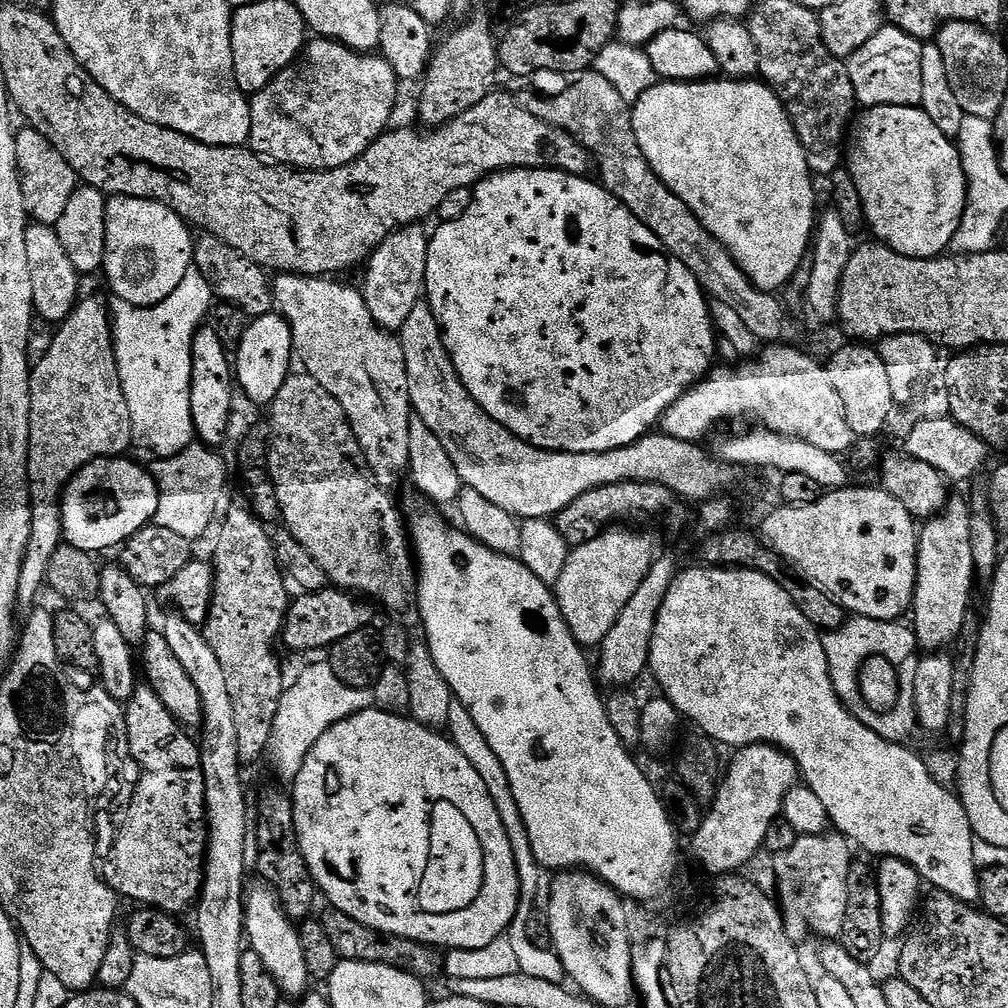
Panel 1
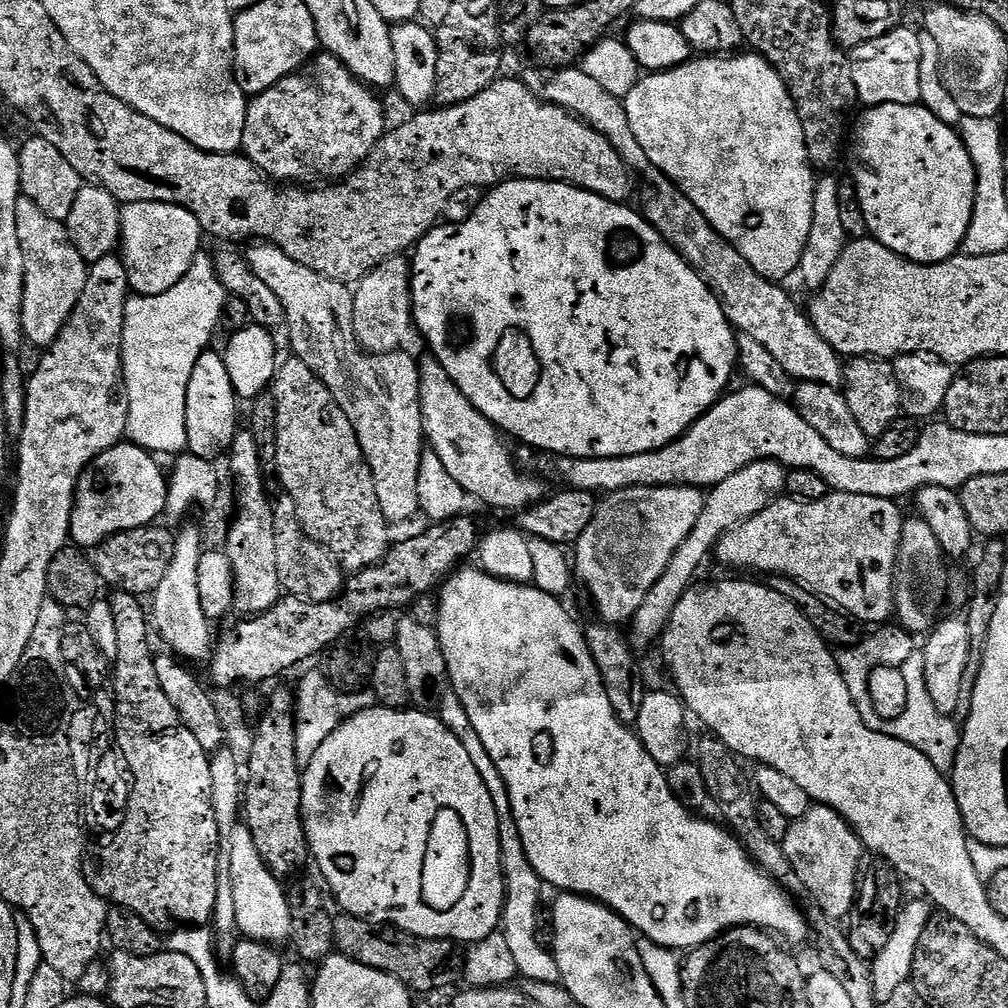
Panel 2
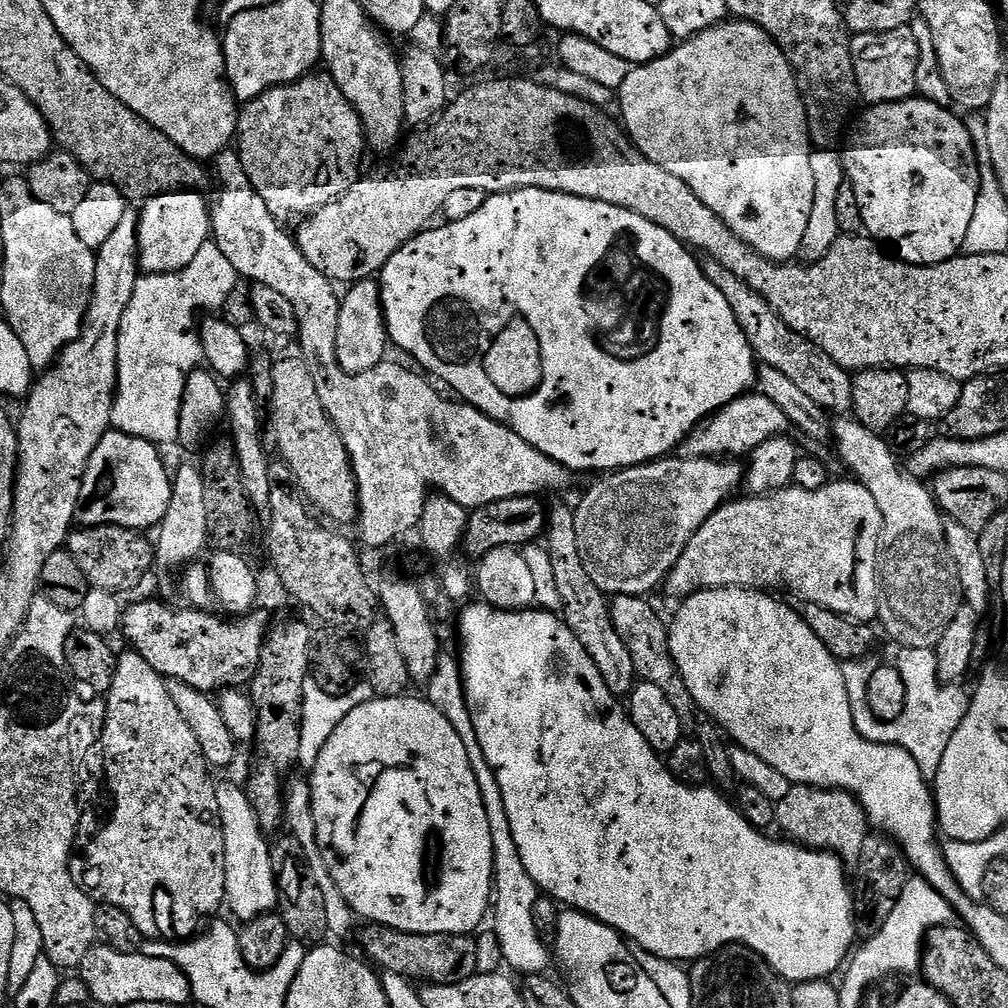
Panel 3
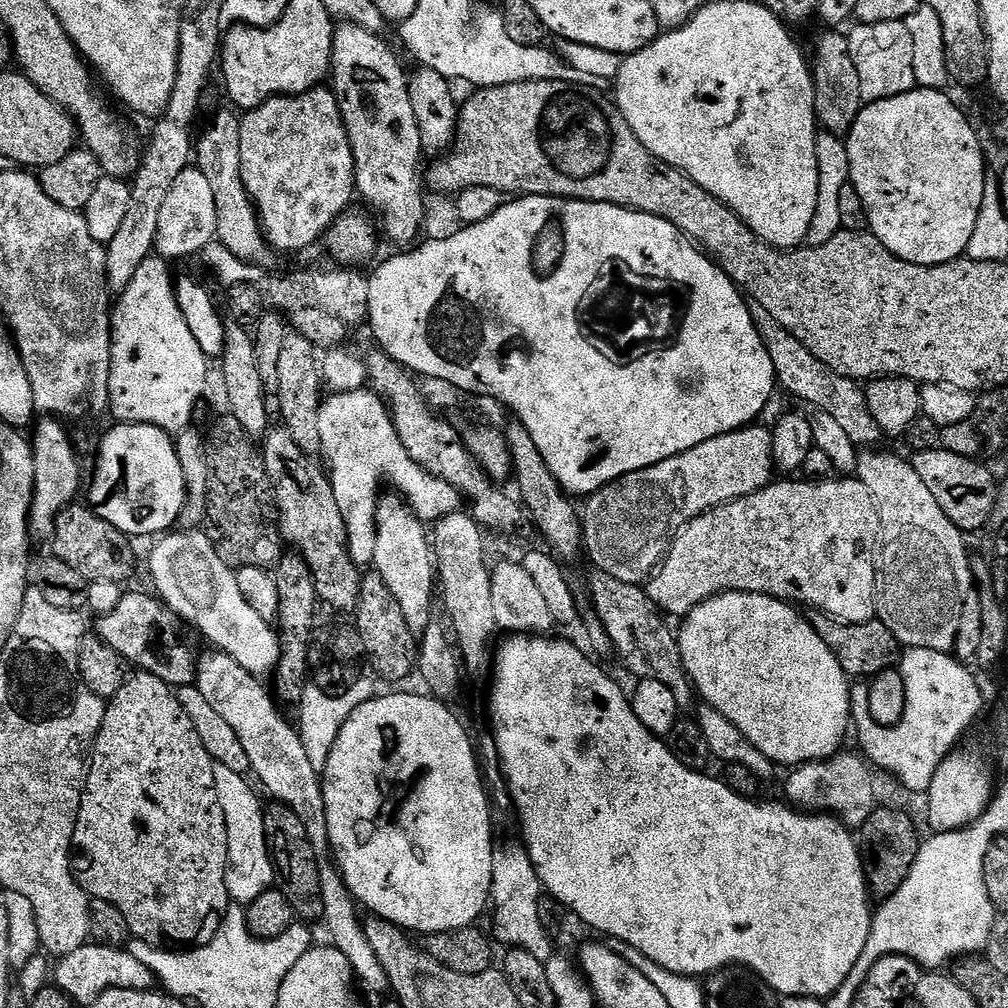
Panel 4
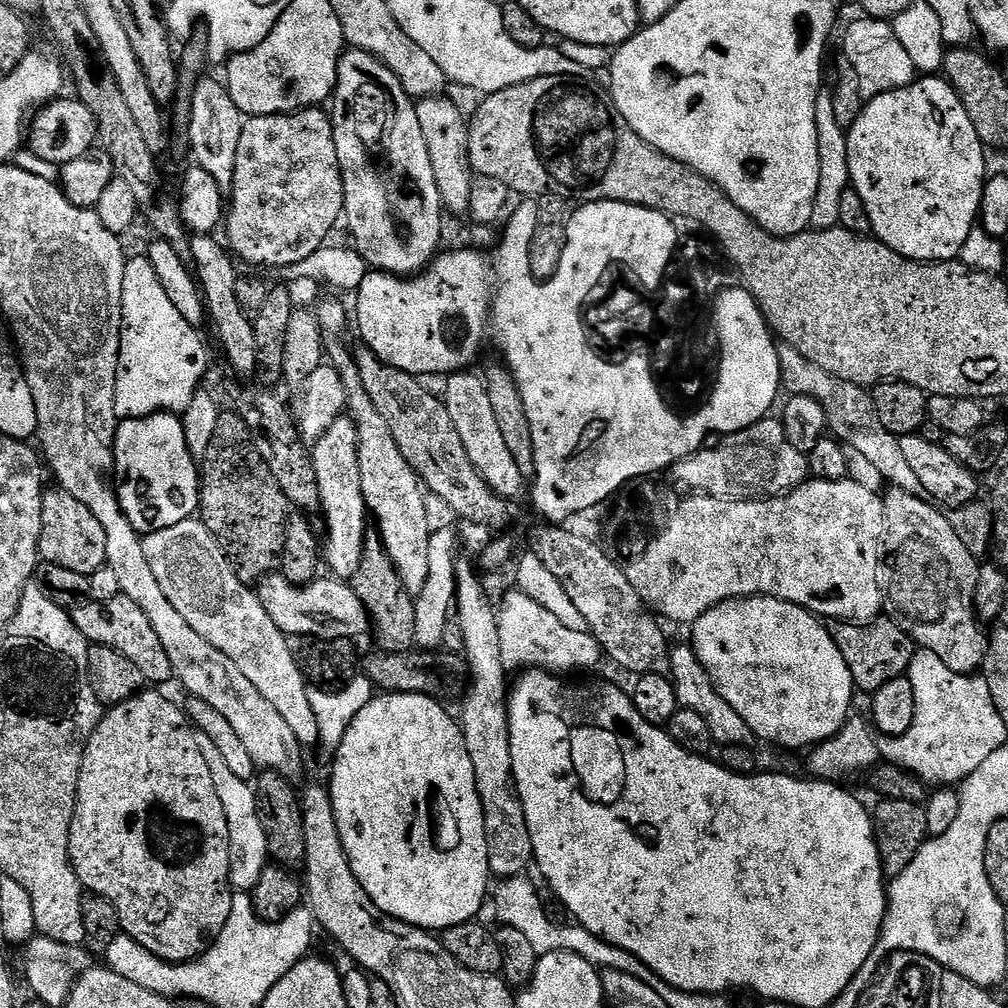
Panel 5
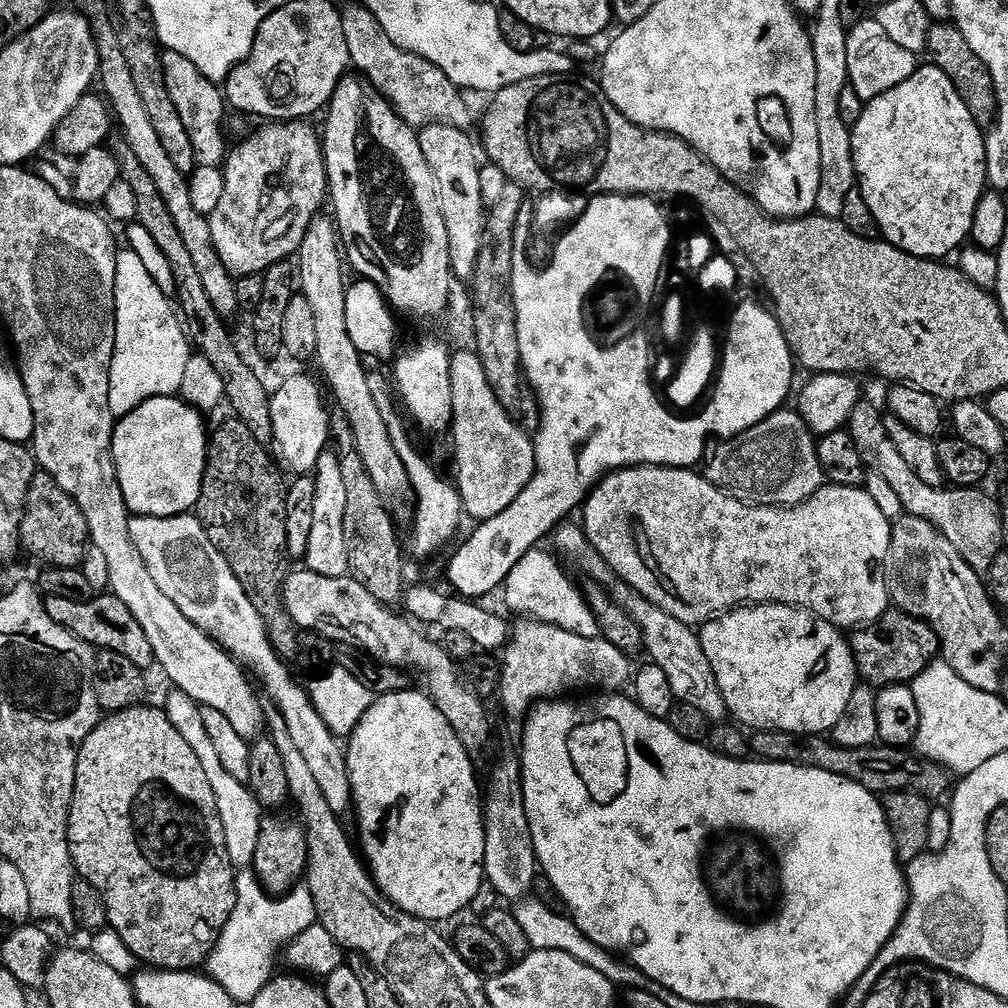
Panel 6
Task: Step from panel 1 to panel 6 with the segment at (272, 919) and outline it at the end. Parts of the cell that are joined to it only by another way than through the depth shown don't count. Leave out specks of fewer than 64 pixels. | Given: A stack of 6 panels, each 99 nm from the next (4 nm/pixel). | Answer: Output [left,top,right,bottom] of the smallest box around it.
[166,690,262,869]

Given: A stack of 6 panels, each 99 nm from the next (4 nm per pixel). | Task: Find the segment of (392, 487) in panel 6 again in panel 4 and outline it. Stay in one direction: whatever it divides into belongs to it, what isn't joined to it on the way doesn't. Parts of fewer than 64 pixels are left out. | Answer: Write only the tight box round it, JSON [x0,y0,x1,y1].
[371,494,434,634]

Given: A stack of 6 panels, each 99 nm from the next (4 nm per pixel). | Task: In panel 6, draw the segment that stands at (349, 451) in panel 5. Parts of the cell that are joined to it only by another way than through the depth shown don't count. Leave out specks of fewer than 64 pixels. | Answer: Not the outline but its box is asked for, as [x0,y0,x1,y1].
[303,450,349,578]

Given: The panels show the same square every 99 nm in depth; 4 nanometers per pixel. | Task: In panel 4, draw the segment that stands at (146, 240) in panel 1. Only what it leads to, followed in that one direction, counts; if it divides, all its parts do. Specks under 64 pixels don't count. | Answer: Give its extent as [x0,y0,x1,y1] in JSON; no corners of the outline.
[155,166,218,262]

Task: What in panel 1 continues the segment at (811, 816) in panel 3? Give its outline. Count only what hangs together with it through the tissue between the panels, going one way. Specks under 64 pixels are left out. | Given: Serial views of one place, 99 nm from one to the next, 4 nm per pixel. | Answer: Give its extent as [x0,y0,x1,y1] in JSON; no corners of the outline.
[772,830,854,938]

